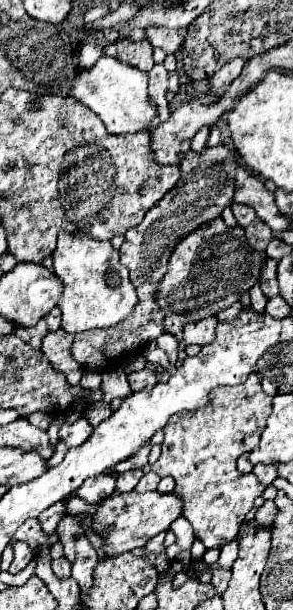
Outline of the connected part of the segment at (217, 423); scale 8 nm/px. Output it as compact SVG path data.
M250 373L246 383L212 391L212 403L208 407L174 415L164 427L166 437L162 453L152 465L152 471L160 477L174 477L174 493L184 499L182 515L192 523L194 535L202 539L206 549L222 547L234 539L244 515L252 509L254 493L248 495L246 491L254 489L256 483L246 481L248 477L240 477L236 471L236 459L258 445L271 412L272 397L260 389L258 375Z

